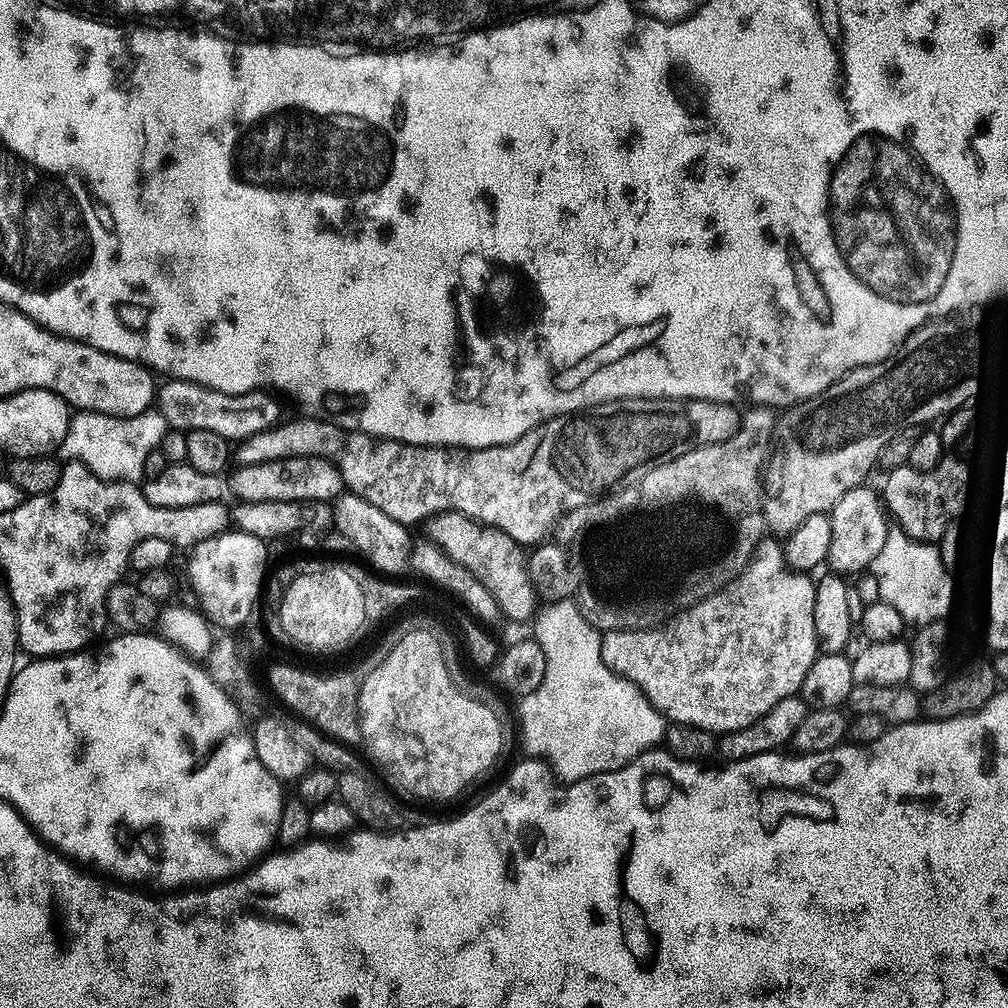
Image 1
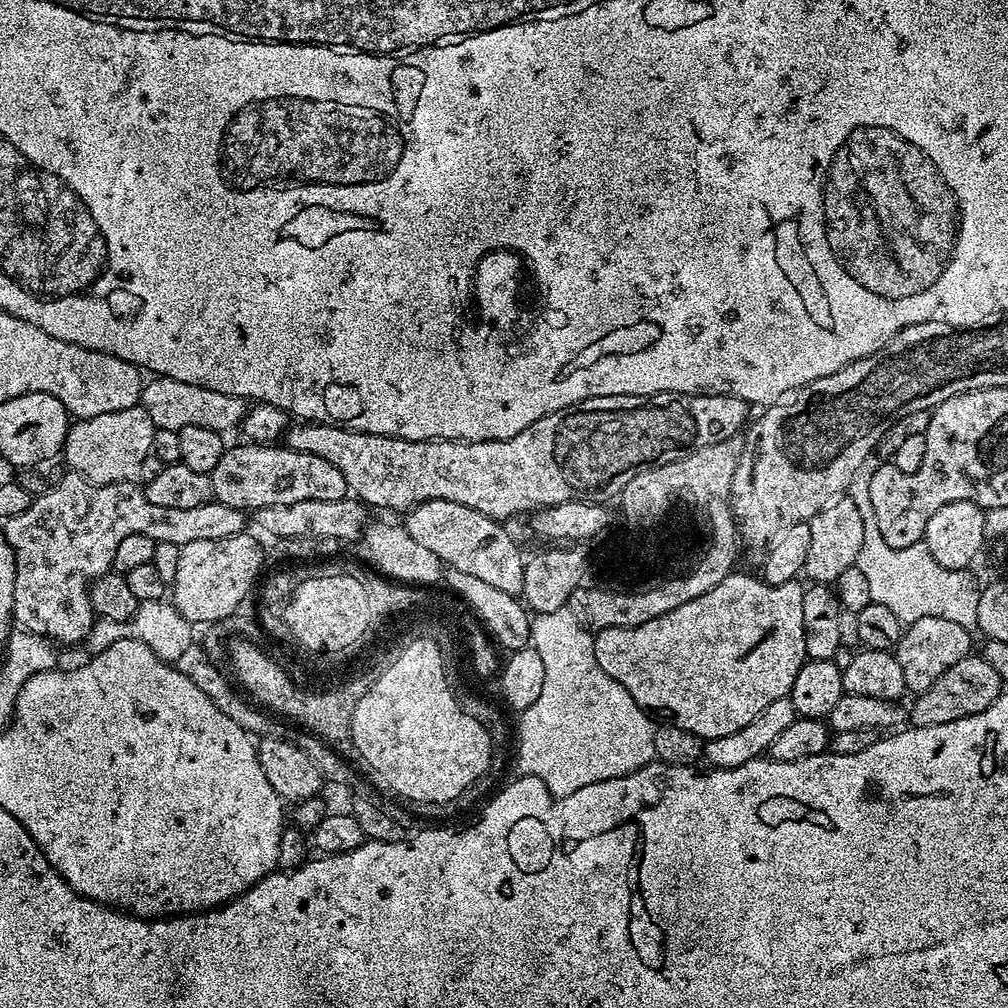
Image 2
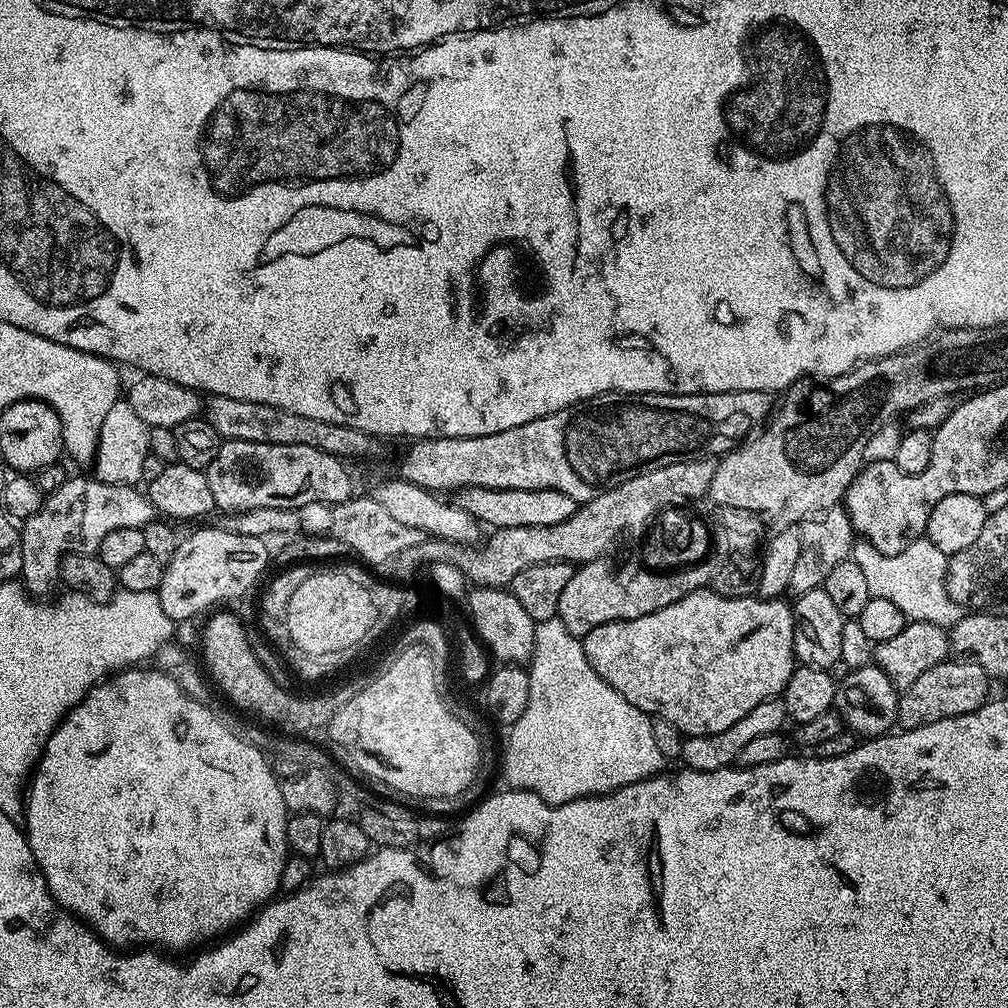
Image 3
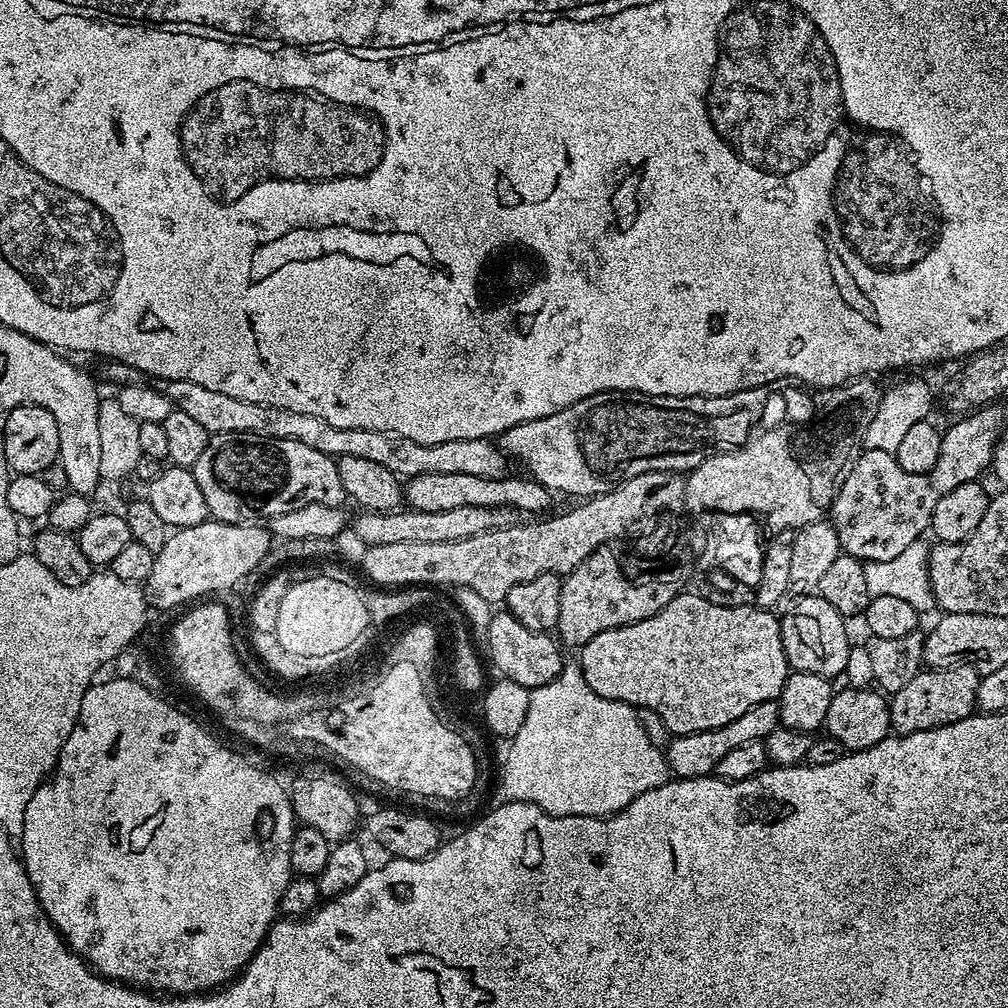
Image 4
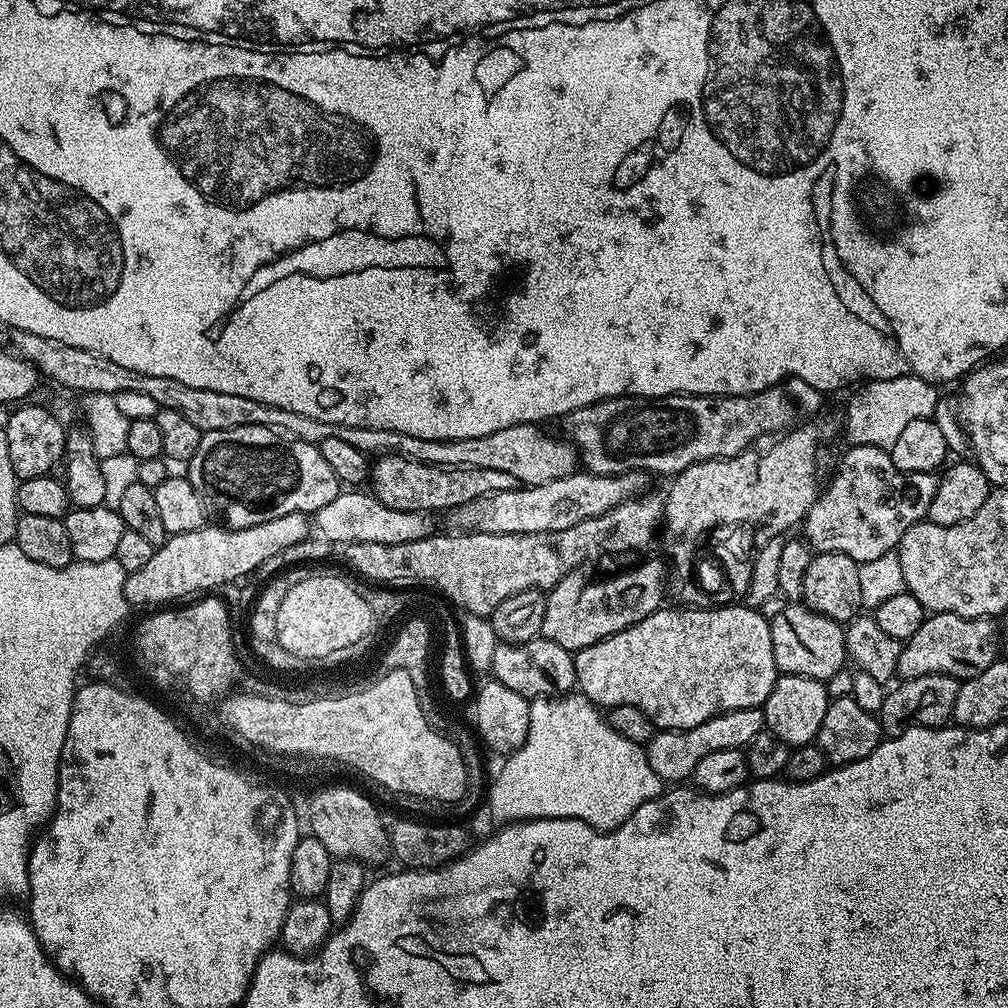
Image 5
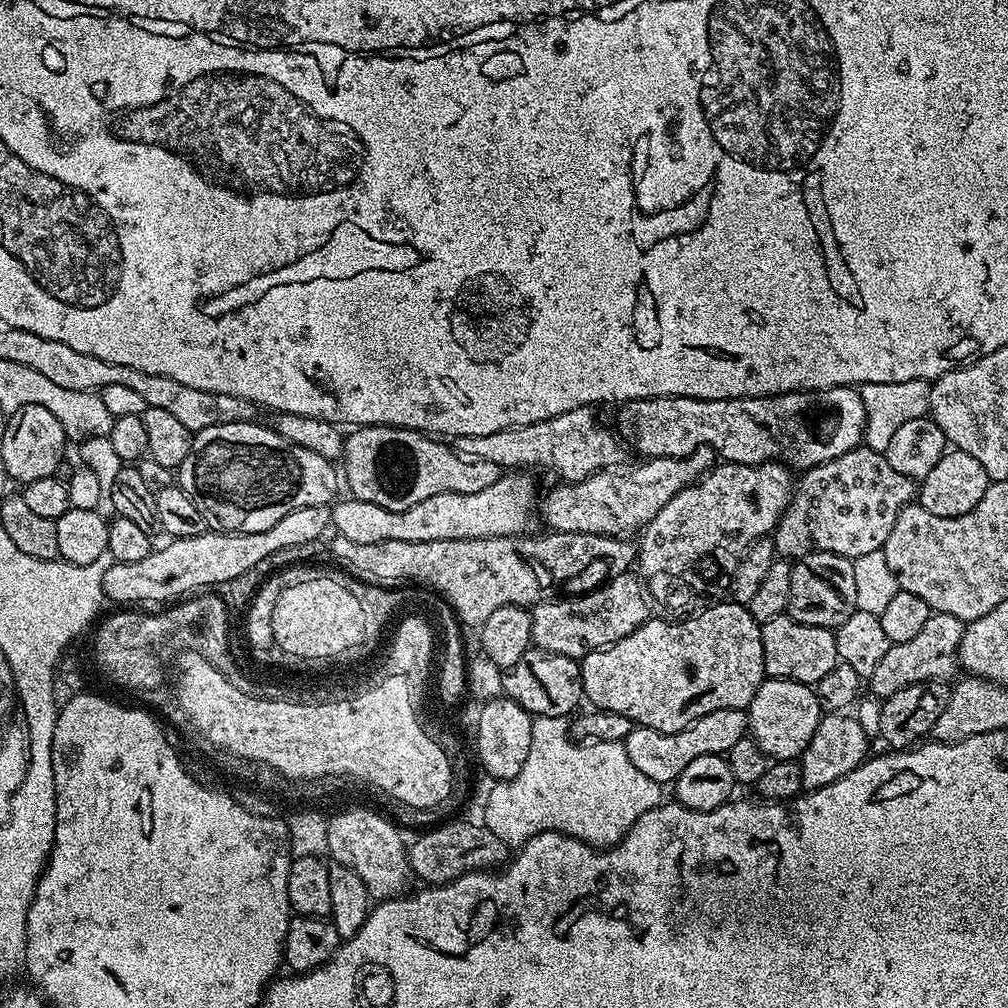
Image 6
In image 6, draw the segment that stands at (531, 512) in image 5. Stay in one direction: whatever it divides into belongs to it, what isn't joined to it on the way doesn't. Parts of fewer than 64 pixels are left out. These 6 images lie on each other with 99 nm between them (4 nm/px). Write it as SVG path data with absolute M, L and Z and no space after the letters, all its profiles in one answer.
M701 444L694 454L689 456L654 456L641 459L641 464L636 464L633 468L624 468L621 472L617 470L601 470L592 476L587 476L584 480L575 482L557 483L557 488L552 488L548 493L543 493L538 504L538 516L545 520L547 526L554 532L581 532L582 534L594 534L595 536L618 536L627 537L627 532L639 533L682 490L686 490L691 484L696 483L700 477L705 476L710 471L710 449Z

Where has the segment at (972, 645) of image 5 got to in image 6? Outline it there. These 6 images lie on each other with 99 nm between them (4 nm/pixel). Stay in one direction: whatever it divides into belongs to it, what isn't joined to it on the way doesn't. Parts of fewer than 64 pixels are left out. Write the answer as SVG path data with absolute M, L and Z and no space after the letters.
M933 612L930 618L926 618L926 626L922 626L921 632L915 638L910 638L910 642L889 644L882 662L878 662L878 667L870 678L873 694L880 696L879 698L887 698L918 682L947 681L948 676L958 672L960 643L965 627L965 621L954 618L954 614Z

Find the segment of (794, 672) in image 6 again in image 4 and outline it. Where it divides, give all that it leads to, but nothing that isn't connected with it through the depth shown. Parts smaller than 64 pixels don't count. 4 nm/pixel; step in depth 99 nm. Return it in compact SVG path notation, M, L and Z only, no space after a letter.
M819 594L798 596L779 617L782 646L788 667L794 672L818 674L829 678L842 674L848 667L848 628L846 618Z

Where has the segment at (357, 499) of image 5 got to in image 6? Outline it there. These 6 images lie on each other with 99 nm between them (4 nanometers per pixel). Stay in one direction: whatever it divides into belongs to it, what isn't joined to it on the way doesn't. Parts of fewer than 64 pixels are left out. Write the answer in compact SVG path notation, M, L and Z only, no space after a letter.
M502 474L484 490L472 494L443 492L410 506L410 510L386 510L374 502L355 498L341 499L332 508L332 523L336 536L350 538L352 542L434 542L435 540L469 540L487 536L515 536L523 533L528 515L533 515L538 500L536 484L528 474Z

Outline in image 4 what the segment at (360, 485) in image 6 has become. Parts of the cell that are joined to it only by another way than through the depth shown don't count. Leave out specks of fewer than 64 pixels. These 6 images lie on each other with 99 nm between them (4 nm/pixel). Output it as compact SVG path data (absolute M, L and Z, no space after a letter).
M422 474L421 476L414 476L406 484L406 504L407 507L418 510L455 510L461 506L486 506L487 508L510 508L520 514L523 512L543 513L540 511L554 499L553 493L541 486L537 480L533 480L524 474L519 475L512 477L509 475L507 478L499 480L482 478L474 474Z

